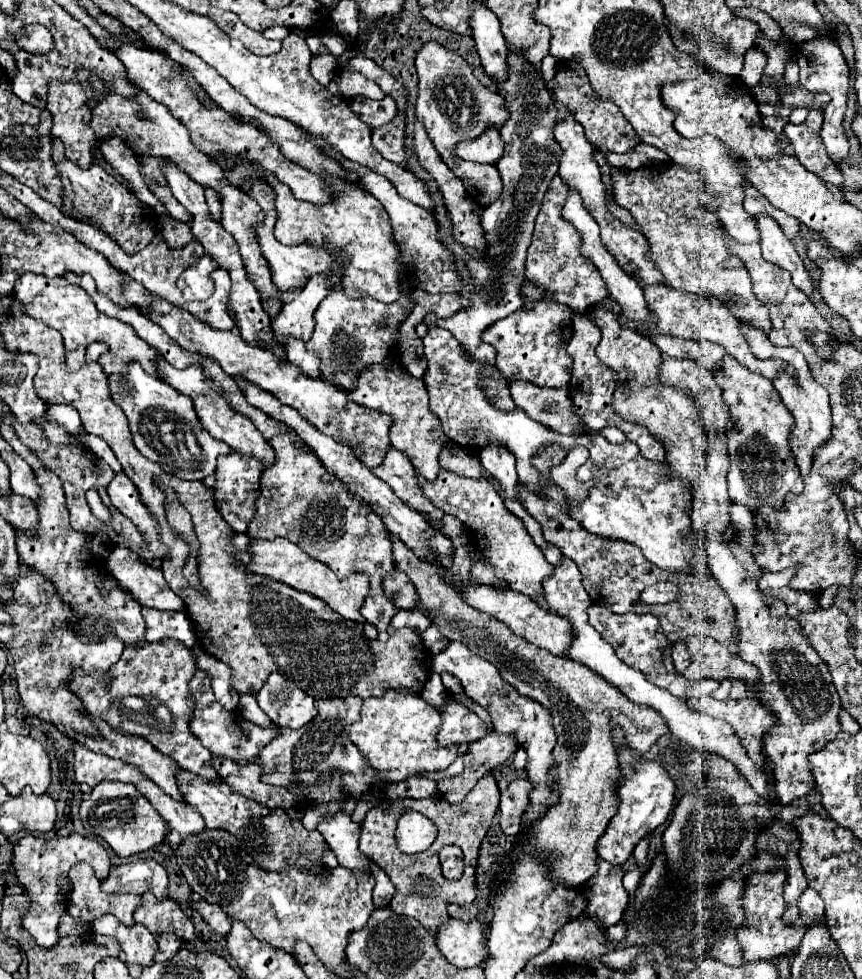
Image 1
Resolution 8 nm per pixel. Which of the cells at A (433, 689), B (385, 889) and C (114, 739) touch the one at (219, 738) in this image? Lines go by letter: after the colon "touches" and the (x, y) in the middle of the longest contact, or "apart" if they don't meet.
A: apart
B: apart
C: apart

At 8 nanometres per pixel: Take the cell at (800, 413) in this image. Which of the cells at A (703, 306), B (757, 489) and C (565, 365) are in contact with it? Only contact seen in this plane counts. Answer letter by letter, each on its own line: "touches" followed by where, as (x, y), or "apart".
A: touches (766, 359)
B: touches (790, 429)
C: apart

